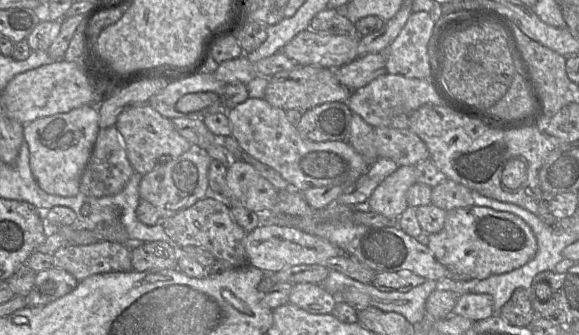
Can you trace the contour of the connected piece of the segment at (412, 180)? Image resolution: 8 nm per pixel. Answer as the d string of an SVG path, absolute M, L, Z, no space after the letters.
M399 166L372 192L368 199L371 211L384 215L396 224L400 215L408 207L406 193L416 182L415 166Z

